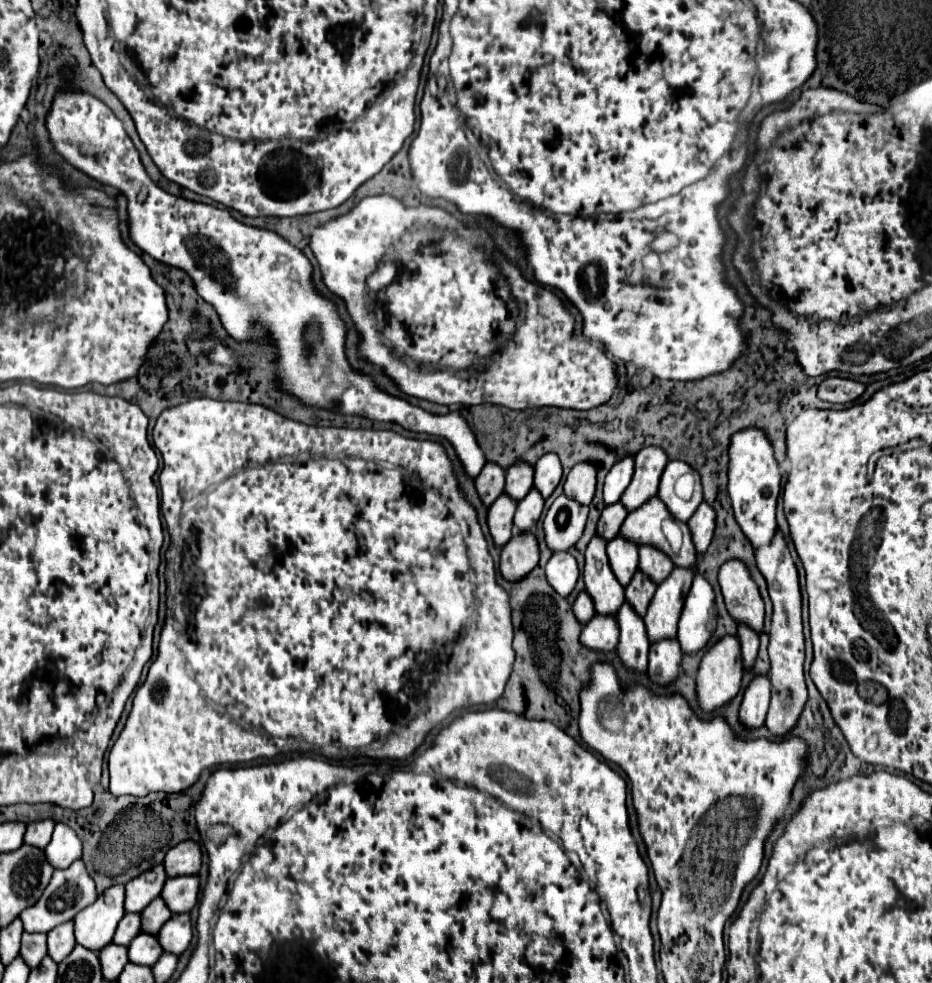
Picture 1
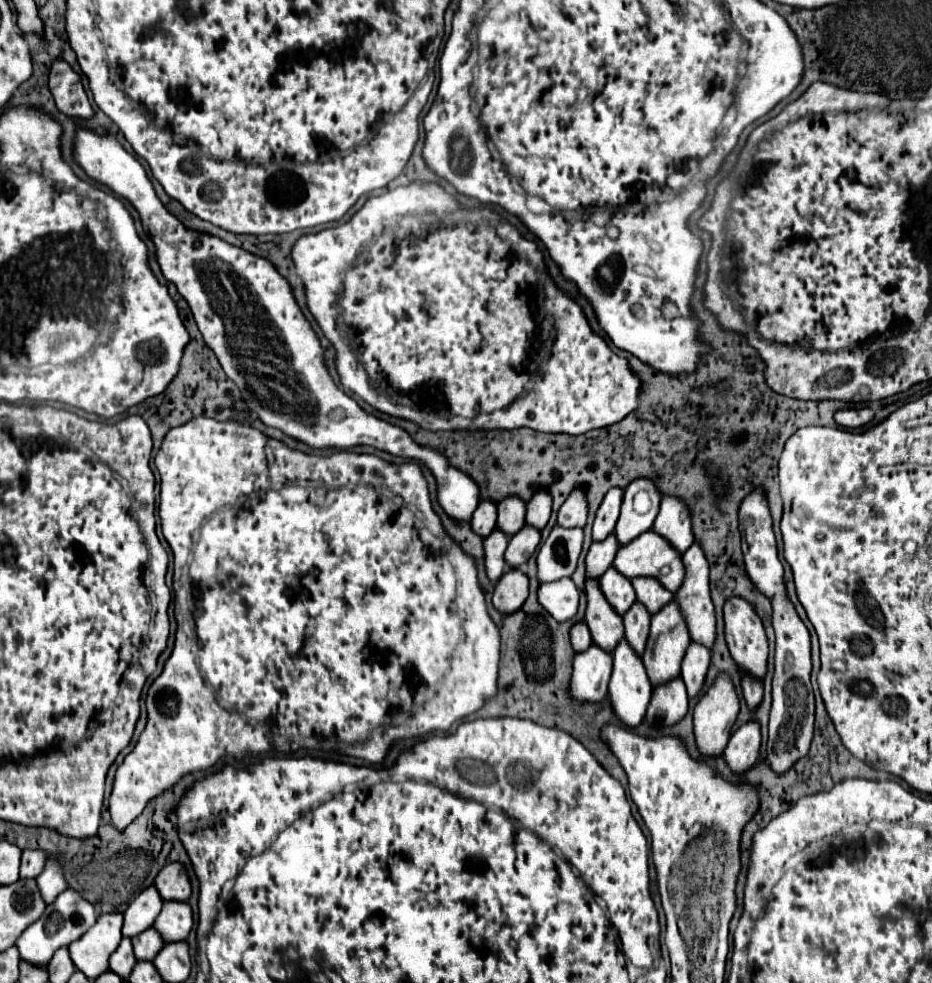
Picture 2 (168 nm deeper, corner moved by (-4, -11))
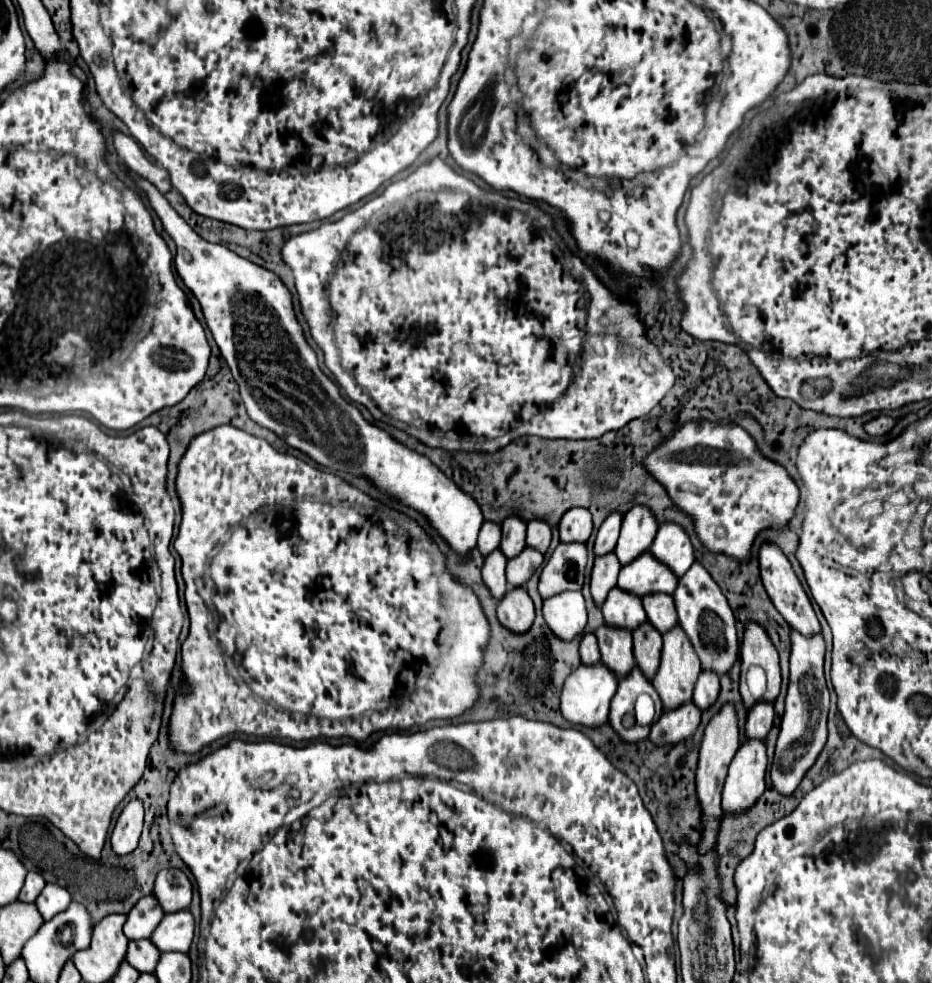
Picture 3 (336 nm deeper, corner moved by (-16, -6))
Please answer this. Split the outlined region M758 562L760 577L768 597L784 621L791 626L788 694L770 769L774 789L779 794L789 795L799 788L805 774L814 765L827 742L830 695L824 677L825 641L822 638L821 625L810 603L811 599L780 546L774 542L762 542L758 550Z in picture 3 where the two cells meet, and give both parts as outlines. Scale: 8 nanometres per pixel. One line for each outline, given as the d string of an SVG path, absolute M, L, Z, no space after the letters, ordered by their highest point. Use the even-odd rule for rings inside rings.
M762 542L758 550L758 562L760 577L768 597L772 600L776 610L780 612L784 621L791 626L791 629L795 629L799 634L804 634L805 637L821 633L821 625L810 603L811 599L802 587L802 584L800 584L792 564L784 552L782 552L780 546L774 542Z
M795 629L790 630L791 653L789 657L788 694L780 724L780 734L773 753L770 769L774 789L779 794L793 794L804 776L814 765L827 742L827 717L830 706L829 690L824 677L825 645L822 633L805 637Z

